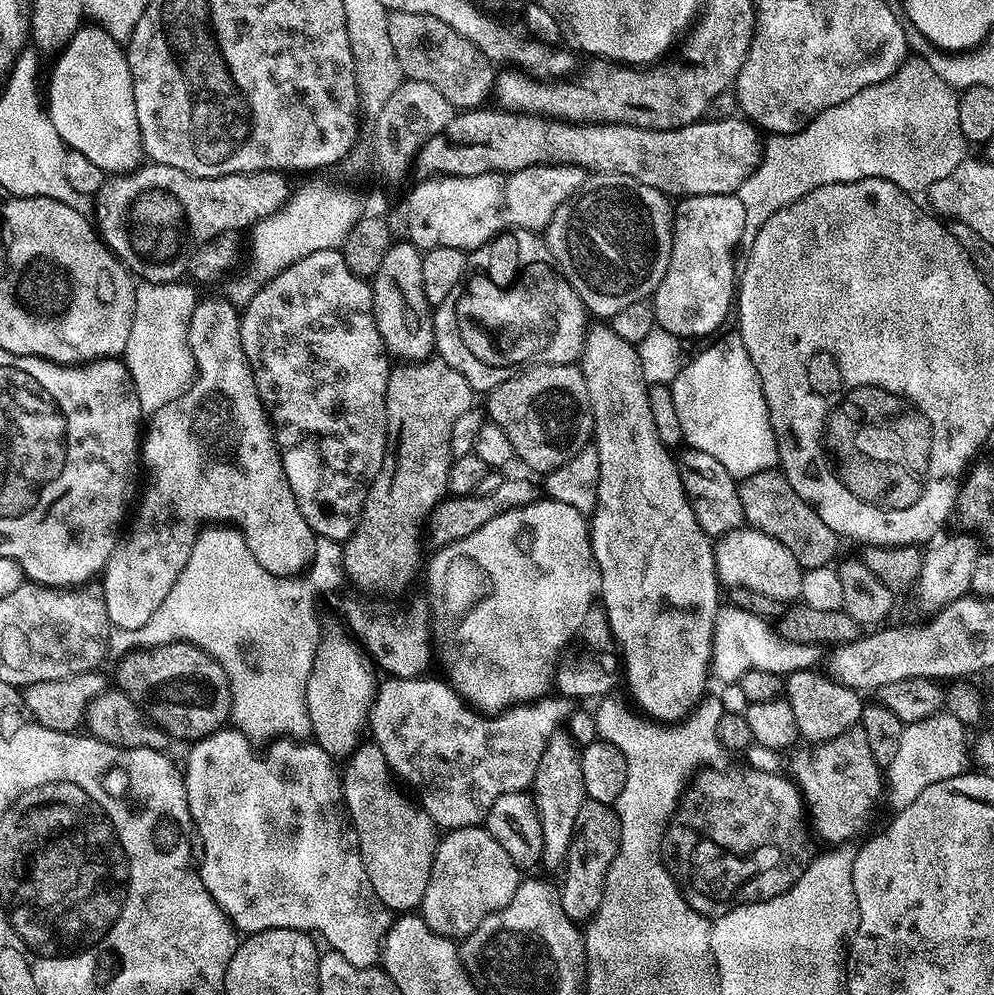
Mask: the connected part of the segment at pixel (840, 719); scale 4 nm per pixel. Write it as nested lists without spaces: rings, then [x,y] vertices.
[[[818,671],[789,672],[786,677],[786,699],[790,702],[790,710],[794,710],[796,731],[811,742],[823,742],[842,734],[847,728],[857,727],[862,707],[861,693]]]

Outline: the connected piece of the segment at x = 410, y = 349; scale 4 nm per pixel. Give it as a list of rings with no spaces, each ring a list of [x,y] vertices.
[[[394,242],[382,258],[375,276],[371,277],[372,314],[384,339],[384,347],[393,357],[404,362],[427,359],[436,346],[432,316],[426,294],[422,290],[422,252],[411,242]]]

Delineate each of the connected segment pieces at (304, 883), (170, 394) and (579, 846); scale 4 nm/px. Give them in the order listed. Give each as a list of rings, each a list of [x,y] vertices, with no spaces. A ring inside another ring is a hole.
[[[225,726],[218,732],[212,732],[195,741],[188,752],[188,761],[182,764],[184,784],[192,784],[192,805],[190,814],[198,837],[198,871],[200,881],[214,898],[214,902],[228,915],[233,928],[244,934],[261,932],[267,928],[297,928],[300,932],[326,934],[326,942],[330,942],[333,952],[342,954],[354,966],[371,968],[379,961],[380,947],[384,944],[384,936],[392,925],[394,916],[379,900],[367,877],[363,866],[362,854],[359,850],[359,838],[349,819],[345,807],[341,773],[336,770],[337,761],[326,750],[322,750],[315,742],[305,742],[300,738],[277,738],[267,745],[265,752],[255,752],[253,741],[243,732],[232,726]]]
[[[140,280],[136,284],[136,293],[134,294],[136,309],[130,328],[130,342],[126,344],[122,359],[132,372],[132,380],[136,386],[141,409],[155,410],[162,407],[163,404],[174,402],[196,379],[196,359],[191,350],[188,327],[192,312],[196,308],[198,293],[191,286],[193,287],[188,282],[163,284],[149,280]]]
[[[585,798],[578,816],[574,818],[573,834],[568,847],[568,859],[563,869],[564,885],[559,885],[558,895],[562,910],[571,920],[587,922],[598,910],[604,893],[606,874],[620,845],[620,819],[611,804],[594,802]]]

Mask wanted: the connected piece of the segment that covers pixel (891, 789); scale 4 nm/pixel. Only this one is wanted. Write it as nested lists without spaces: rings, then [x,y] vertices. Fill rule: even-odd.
[[[947,710],[936,712],[930,718],[922,718],[913,724],[906,724],[902,730],[902,738],[898,742],[898,754],[886,765],[886,800],[899,810],[910,806],[926,786],[934,786],[934,782],[942,782],[946,778],[961,776],[969,765],[970,740],[966,726],[958,718],[954,718]]]

